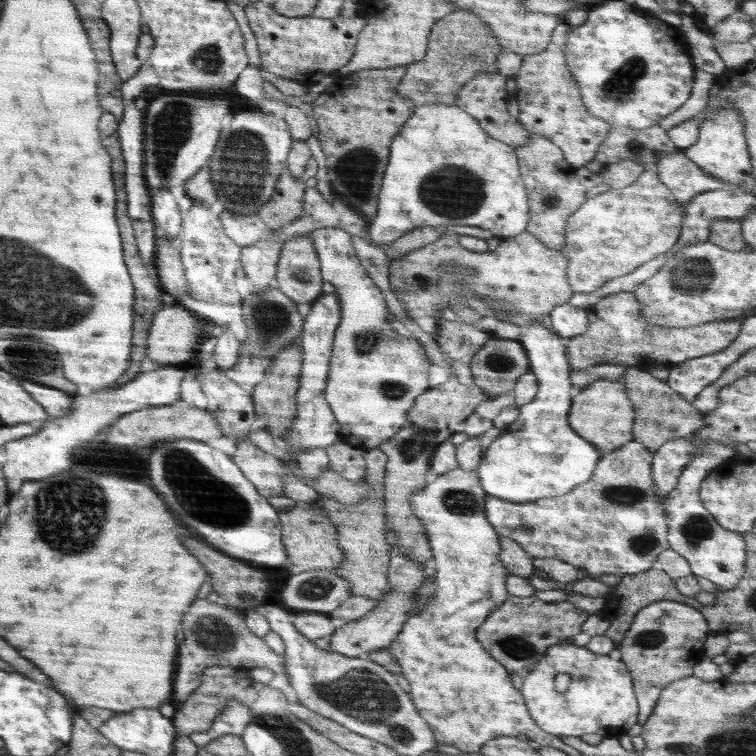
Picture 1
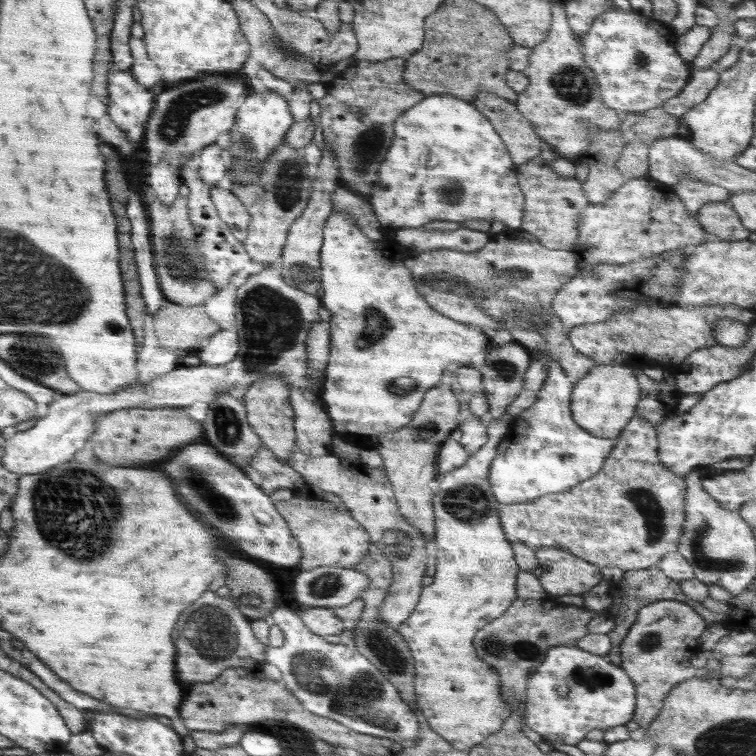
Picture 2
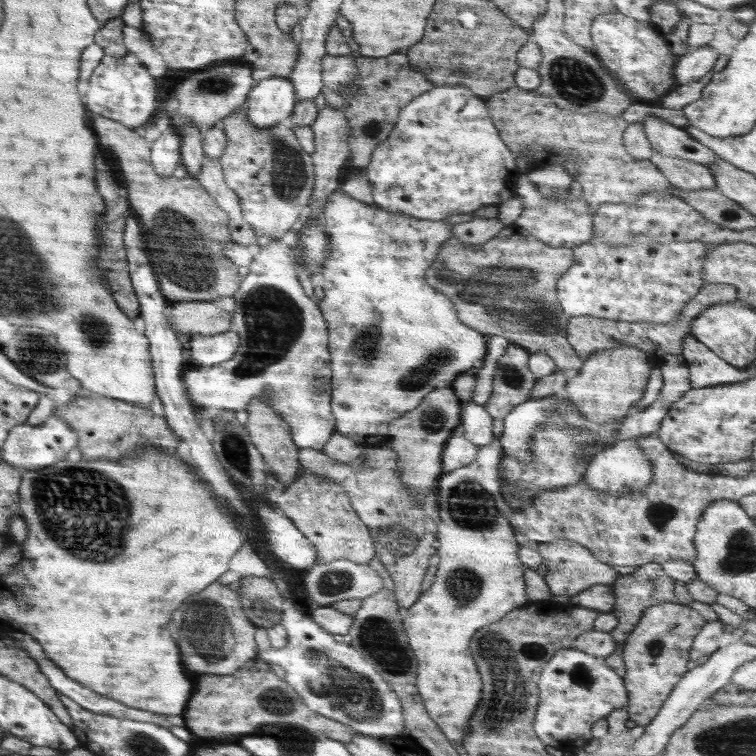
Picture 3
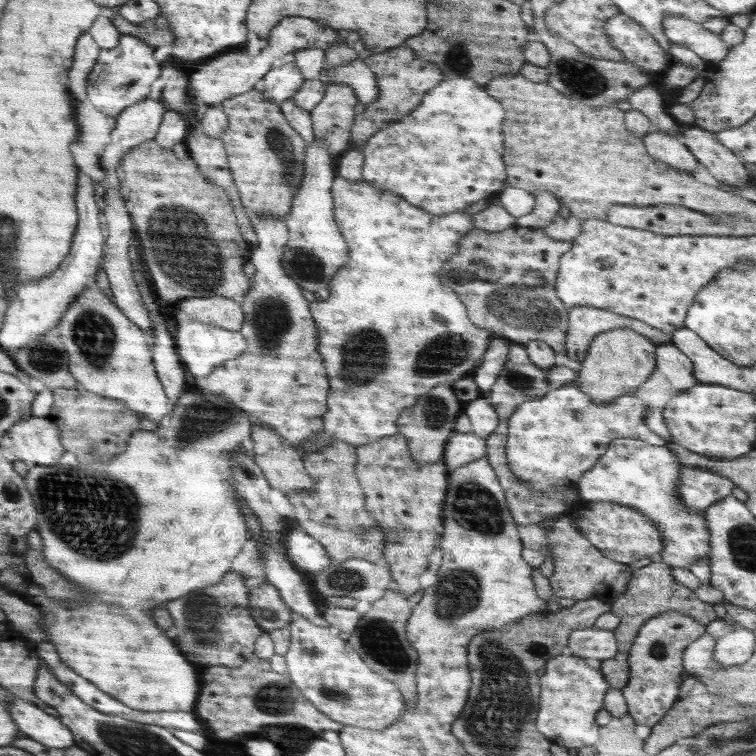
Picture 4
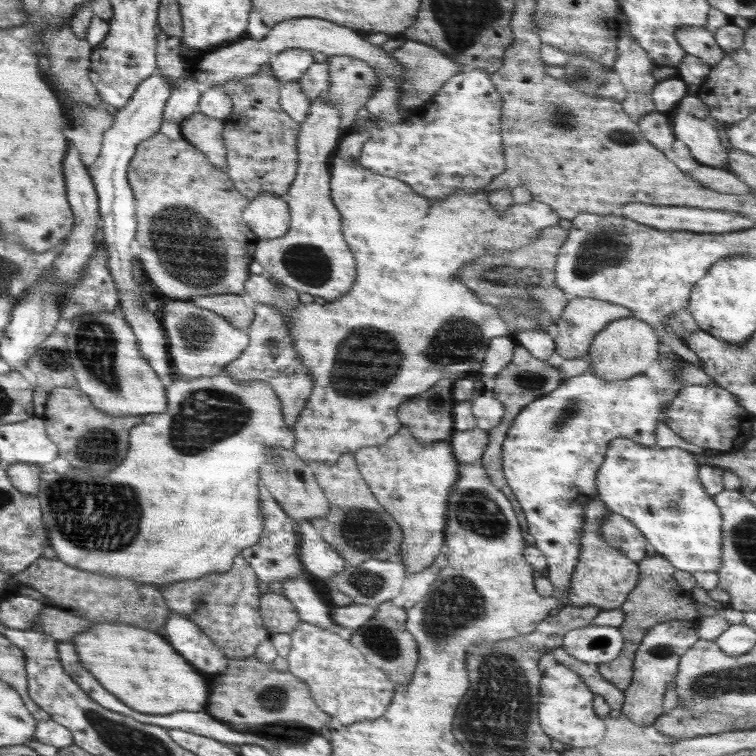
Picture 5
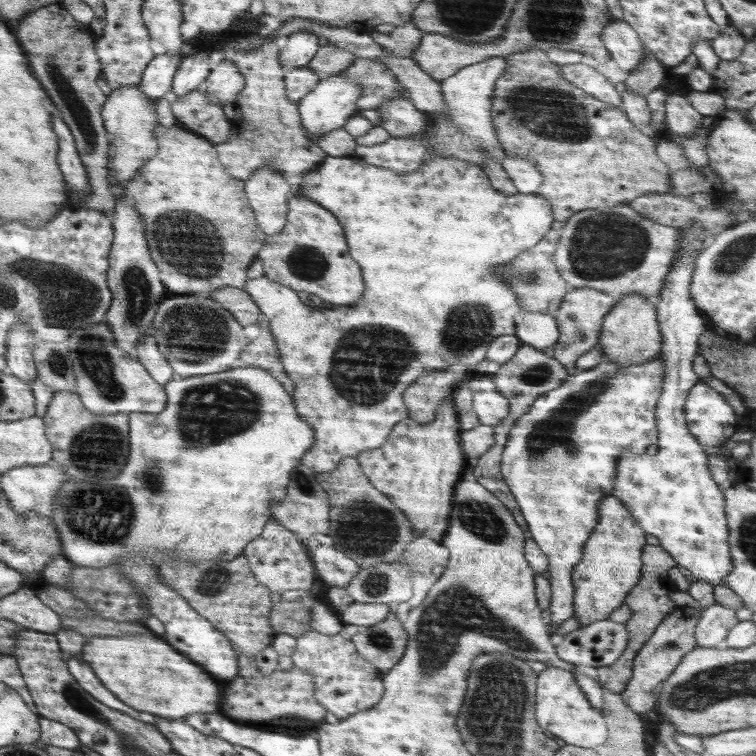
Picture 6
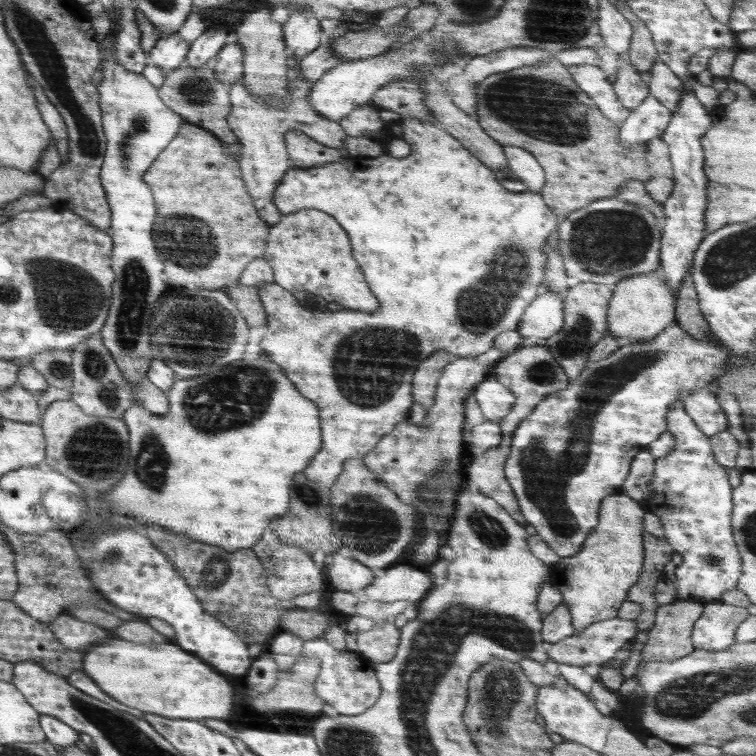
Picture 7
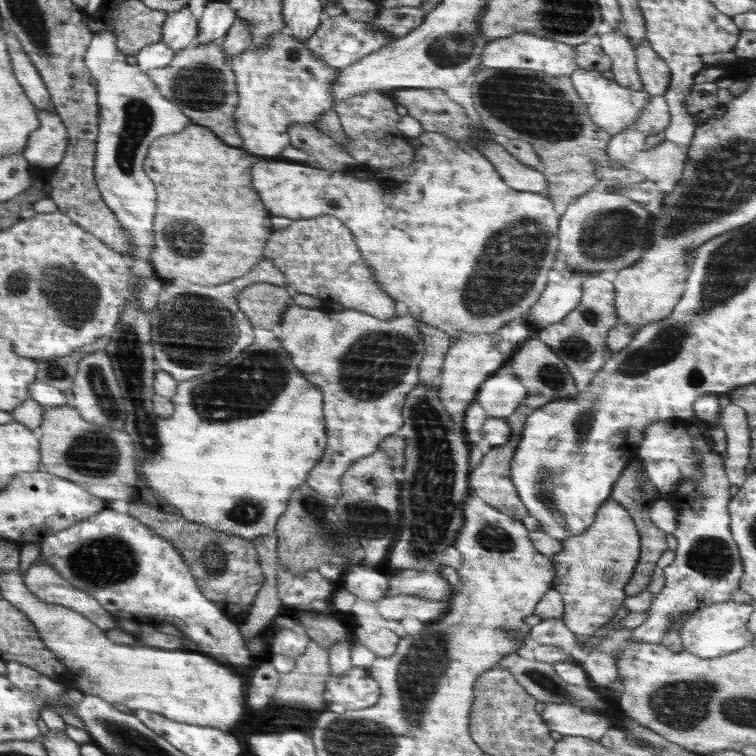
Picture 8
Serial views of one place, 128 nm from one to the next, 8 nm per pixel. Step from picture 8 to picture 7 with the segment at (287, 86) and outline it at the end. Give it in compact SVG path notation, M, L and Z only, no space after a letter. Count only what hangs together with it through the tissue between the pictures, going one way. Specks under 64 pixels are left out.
M297 64L293 70L289 70L290 88L288 88L287 98L289 99L287 101L282 101L278 96L270 96L268 100L260 100L260 98L252 96L250 90L244 88L244 78L240 78L236 84L232 84L230 89L232 107L228 113L227 123L241 144L238 162L242 180L254 200L258 216L269 227L278 224L283 217L280 209L276 207L276 203L272 203L272 198L274 198L276 186L280 184L280 180L284 178L287 170L292 168L290 156L286 152L284 134L294 129L300 130L328 148L342 149L344 149L344 138L349 136L338 122L326 120L324 116L320 116L312 110L312 106L306 100L310 89L312 89L312 84L299 74L297 66L299 65Z

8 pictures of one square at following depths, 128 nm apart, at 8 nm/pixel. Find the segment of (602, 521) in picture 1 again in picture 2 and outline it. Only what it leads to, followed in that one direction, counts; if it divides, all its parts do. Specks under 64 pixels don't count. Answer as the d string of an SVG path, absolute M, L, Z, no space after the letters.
M637 412L631 420L631 425L620 432L602 468L586 482L570 488L570 492L548 494L528 502L498 503L498 518L506 540L526 544L534 550L556 548L568 555L580 556L600 569L622 568L625 571L654 566L664 555L677 552L681 524L685 519L685 479L667 470L660 462L657 432L652 424Z

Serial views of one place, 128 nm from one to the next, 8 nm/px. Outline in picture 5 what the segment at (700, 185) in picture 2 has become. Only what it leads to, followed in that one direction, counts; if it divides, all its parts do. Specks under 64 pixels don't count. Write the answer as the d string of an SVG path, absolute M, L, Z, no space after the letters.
M658 111L650 112L638 120L638 128L644 138L659 151L672 150L672 144L676 143L672 125L668 118Z

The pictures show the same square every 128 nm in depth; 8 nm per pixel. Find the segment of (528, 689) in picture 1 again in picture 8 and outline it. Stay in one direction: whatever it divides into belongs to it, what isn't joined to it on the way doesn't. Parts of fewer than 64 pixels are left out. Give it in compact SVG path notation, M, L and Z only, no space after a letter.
M568 701L546 703L541 717L551 731L596 742L613 726L608 715L586 711Z

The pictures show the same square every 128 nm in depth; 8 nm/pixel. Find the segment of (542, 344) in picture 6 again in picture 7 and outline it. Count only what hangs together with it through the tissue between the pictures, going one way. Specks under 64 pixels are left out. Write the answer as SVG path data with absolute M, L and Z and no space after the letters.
M540 291L539 296L525 309L517 332L524 339L532 343L544 343L548 338L555 336L563 325L563 296L555 292Z

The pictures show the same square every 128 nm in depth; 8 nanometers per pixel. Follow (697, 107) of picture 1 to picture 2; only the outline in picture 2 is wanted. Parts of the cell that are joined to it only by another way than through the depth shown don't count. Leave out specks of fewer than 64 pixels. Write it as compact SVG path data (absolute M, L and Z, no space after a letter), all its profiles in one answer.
M713 68L691 72L688 84L682 88L682 92L678 96L664 104L664 110L680 120L688 110L691 110L692 106L696 106L708 98L707 94L710 94L710 90L716 86L720 76Z

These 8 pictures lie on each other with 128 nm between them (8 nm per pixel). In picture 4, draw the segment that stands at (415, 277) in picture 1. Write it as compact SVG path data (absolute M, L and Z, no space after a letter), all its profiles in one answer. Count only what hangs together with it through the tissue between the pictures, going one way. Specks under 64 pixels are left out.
M514 226L492 234L472 229L460 239L460 252L456 252L456 256L452 256L440 270L440 282L455 292L474 326L521 345L538 340L549 345L555 354L566 355L569 310L555 294L555 280L560 257L570 248L571 242L552 240L536 227Z

